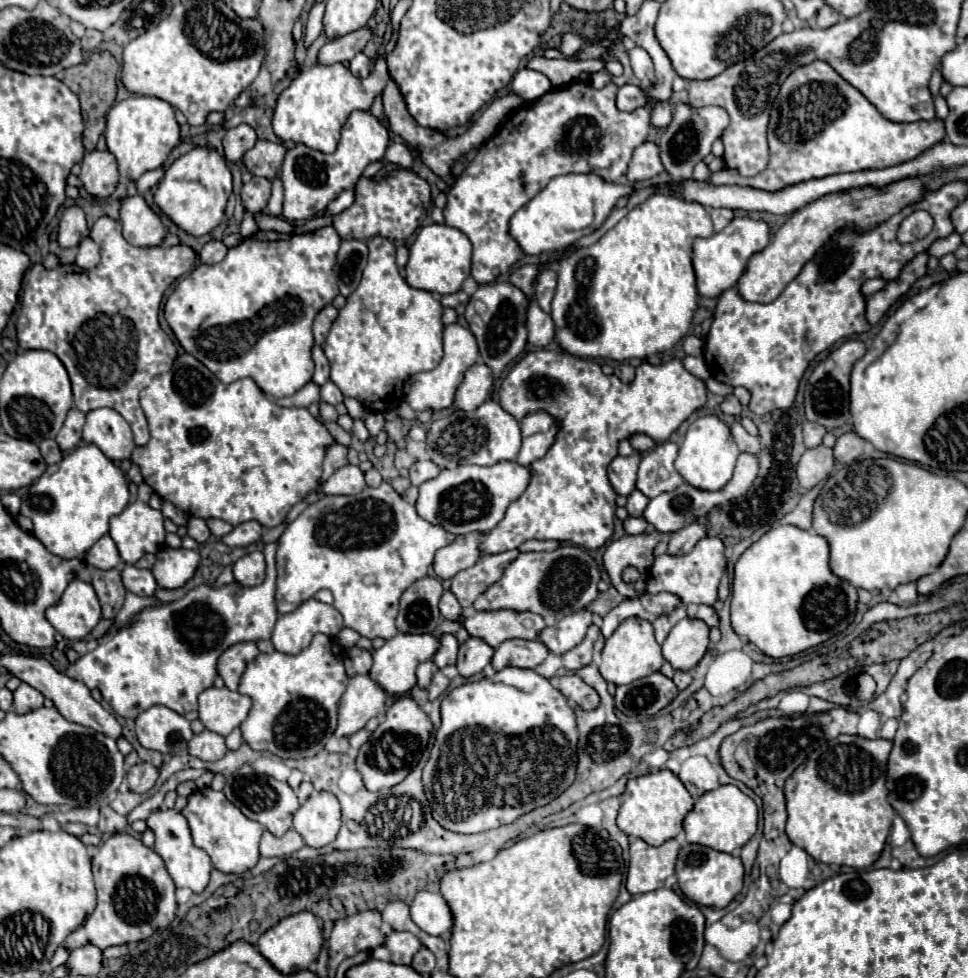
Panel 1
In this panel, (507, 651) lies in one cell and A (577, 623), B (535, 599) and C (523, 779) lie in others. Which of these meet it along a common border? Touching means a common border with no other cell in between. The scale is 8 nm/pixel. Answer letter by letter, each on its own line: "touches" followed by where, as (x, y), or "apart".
A: touches (544, 644)
B: apart
C: touches (510, 665)

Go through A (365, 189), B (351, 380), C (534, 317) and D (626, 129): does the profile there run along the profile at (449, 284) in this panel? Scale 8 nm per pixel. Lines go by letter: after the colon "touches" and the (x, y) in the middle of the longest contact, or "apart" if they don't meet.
A: touches (415, 233)
B: touches (416, 287)
C: apart
D: touches (467, 239)

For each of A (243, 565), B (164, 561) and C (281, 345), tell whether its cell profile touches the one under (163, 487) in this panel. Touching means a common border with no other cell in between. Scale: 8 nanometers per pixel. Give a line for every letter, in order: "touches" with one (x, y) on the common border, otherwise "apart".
A: apart
B: apart
C: touches (232, 381)

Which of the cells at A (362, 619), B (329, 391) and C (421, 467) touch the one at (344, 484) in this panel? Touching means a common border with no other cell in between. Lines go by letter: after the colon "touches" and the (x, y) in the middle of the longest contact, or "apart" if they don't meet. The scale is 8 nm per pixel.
A: touches (343, 494)
B: apart
C: apart

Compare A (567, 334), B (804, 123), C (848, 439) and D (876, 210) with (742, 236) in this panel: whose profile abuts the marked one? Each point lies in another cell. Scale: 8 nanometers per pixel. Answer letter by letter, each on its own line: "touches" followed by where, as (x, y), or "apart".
A: touches (692, 263)
B: apart
C: apart
D: touches (749, 258)

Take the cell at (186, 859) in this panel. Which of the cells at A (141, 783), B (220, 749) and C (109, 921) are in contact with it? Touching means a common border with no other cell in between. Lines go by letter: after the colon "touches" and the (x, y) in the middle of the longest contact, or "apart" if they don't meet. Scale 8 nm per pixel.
A: apart
B: apart
C: touches (164, 865)

